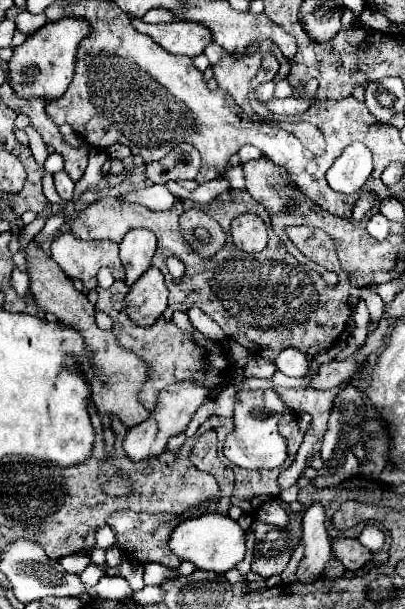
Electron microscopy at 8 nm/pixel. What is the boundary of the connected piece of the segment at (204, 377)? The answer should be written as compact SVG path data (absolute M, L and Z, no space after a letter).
M116 281L110 289L102 289L102 307L96 305L96 309L104 311L106 315L112 317L114 321L114 331L118 339L124 339L124 349L134 351L146 365L148 365L148 379L142 385L142 391L138 393L140 403L152 411L156 407L156 397L158 393L178 381L198 381L198 383L206 383L208 387L216 389L222 383L226 383L230 379L230 371L233 367L229 357L224 357L222 353L222 345L210 341L208 337L204 337L200 331L192 331L192 333L182 333L174 321L166 321L166 319L158 319L158 323L150 329L142 329L138 327L124 309L124 297L126 297L128 285L124 281Z

